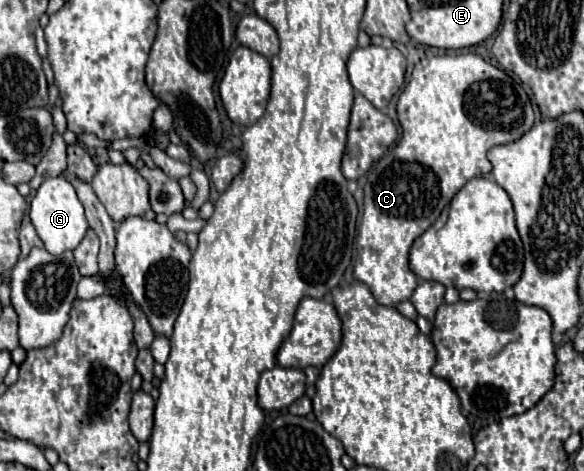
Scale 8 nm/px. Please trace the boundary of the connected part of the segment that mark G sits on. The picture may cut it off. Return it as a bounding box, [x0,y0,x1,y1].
[30,176,88,254]

